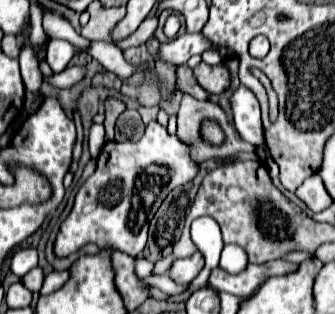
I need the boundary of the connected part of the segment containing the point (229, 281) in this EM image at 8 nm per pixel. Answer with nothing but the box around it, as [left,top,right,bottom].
[209,260,299,298]

